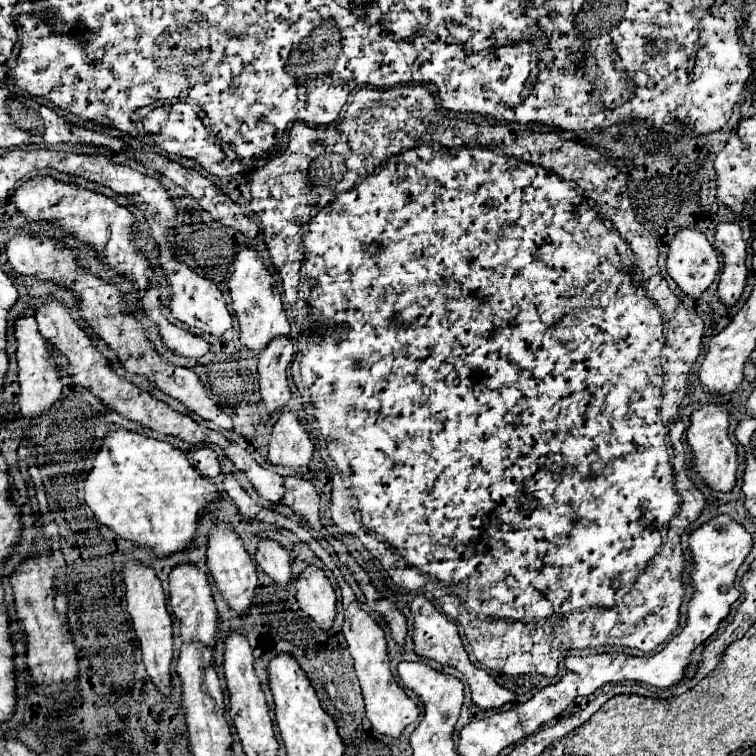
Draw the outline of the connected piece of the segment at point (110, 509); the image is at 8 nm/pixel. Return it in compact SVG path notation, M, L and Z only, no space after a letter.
M114 428L104 438L104 448L94 454L94 466L84 472L84 494L86 504L100 520L100 524L110 526L118 536L134 540L136 544L150 546L156 556L166 556L186 548L196 534L196 520L208 502L218 498L218 488L202 480L202 474L190 464L188 454L174 448L166 440L152 440L144 434Z

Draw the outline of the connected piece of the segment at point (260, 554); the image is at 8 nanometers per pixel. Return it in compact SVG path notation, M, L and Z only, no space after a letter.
M260 538L256 548L256 564L268 574L276 584L286 586L290 580L290 558L286 548L272 538Z

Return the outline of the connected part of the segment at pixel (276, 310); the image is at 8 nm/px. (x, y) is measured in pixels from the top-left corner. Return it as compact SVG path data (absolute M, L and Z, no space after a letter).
M238 246L236 260L234 260L234 272L228 280L230 288L230 298L232 298L232 308L238 316L240 322L240 338L246 348L260 352L272 338L276 336L286 336L290 332L290 324L284 314L282 298L276 288L276 280L270 268L264 266L264 258L260 252L256 252L250 246Z

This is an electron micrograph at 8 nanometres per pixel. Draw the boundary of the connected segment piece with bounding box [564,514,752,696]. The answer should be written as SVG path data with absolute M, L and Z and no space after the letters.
M720 514L714 516L710 522L702 524L688 536L688 544L692 550L692 580L694 580L694 596L688 604L688 622L686 628L676 634L658 654L650 657L633 657L628 654L616 654L616 652L604 652L604 654L590 654L590 656L567 656L564 659L568 670L578 672L580 684L577 693L580 696L588 696L594 690L598 690L602 684L608 682L622 682L622 680L638 680L646 682L656 688L668 688L676 684L688 666L688 656L692 650L702 644L706 638L710 638L720 622L730 613L732 602L738 600L738 590L734 588L736 570L746 560L746 556L752 550L752 534L736 522L732 516Z

